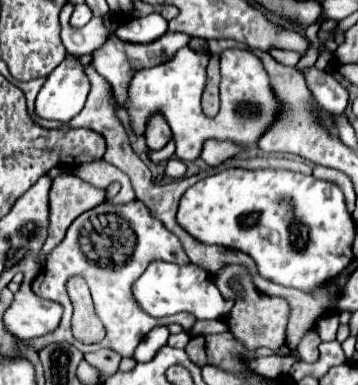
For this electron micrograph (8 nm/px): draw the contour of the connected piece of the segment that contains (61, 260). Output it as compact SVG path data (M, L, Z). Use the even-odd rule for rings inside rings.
M131 200L125 204L103 202L97 208L91 208L89 212L81 214L77 220L73 220L73 224L67 230L65 240L49 254L43 270L31 284L33 292L39 298L51 298L53 302L59 302L63 306L63 318L57 330L45 336L39 336L37 340L19 340L19 344L27 348L35 348L39 352L51 342L69 342L85 354L95 352L99 348L109 348L121 356L133 356L133 350L137 348L137 344L155 326L169 326L171 322L177 322L185 328L185 332L189 332L189 328L195 322L195 318L189 314L153 318L141 312L141 308L137 308L131 288L135 280L141 276L141 272L145 272L145 268L153 260L175 262L175 264L189 262L177 236L173 236L157 218L153 218L143 202L139 200ZM91 258L97 258L97 260L91 260ZM73 274L81 274L87 280L95 312L107 330L107 336L97 344L81 344L73 338L71 330L73 307L65 290L65 282Z

